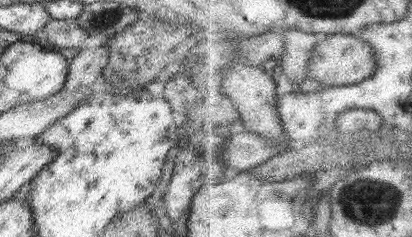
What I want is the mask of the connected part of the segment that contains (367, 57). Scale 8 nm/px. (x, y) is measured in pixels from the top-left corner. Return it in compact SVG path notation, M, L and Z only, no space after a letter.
M333 34L322 41L313 53L313 65L310 66L310 79L315 79L323 86L347 87L360 84L366 78L372 78L378 70L377 51L373 44L353 34Z

